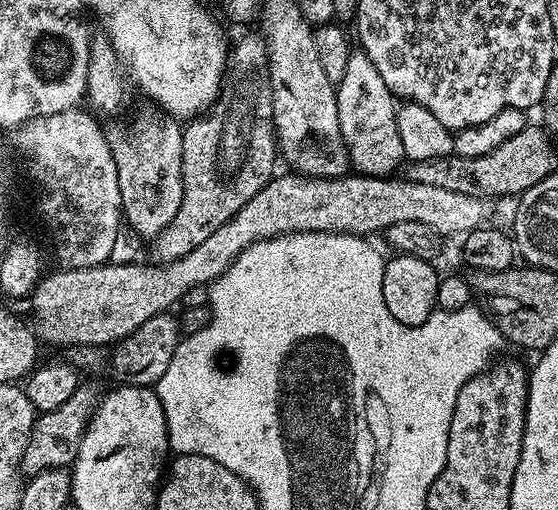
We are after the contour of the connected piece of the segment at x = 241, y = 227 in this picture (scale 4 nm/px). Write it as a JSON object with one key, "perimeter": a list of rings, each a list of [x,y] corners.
{"perimeter":[[[298,173],[276,174],[261,190],[217,233],[213,233],[193,249],[193,253],[185,253],[177,261],[166,265],[146,267],[143,263],[115,263],[108,261],[96,267],[85,269],[55,269],[52,275],[44,274],[34,291],[29,296],[31,311],[35,314],[34,330],[44,344],[52,343],[62,349],[72,347],[105,347],[119,339],[129,337],[149,317],[164,314],[174,303],[178,304],[185,293],[194,287],[207,287],[222,277],[225,269],[233,265],[233,261],[245,249],[249,249],[262,239],[276,239],[279,235],[288,235],[294,231],[338,231],[341,235],[358,235],[371,237],[374,231],[386,232],[389,225],[397,225],[397,221],[421,221],[421,225],[429,225],[440,237],[456,235],[462,237],[469,231],[476,231],[484,226],[491,215],[492,200],[481,197],[469,197],[465,193],[453,193],[453,189],[437,189],[437,185],[421,185],[412,183],[405,177],[376,177],[348,173],[340,179],[309,179]]]}

